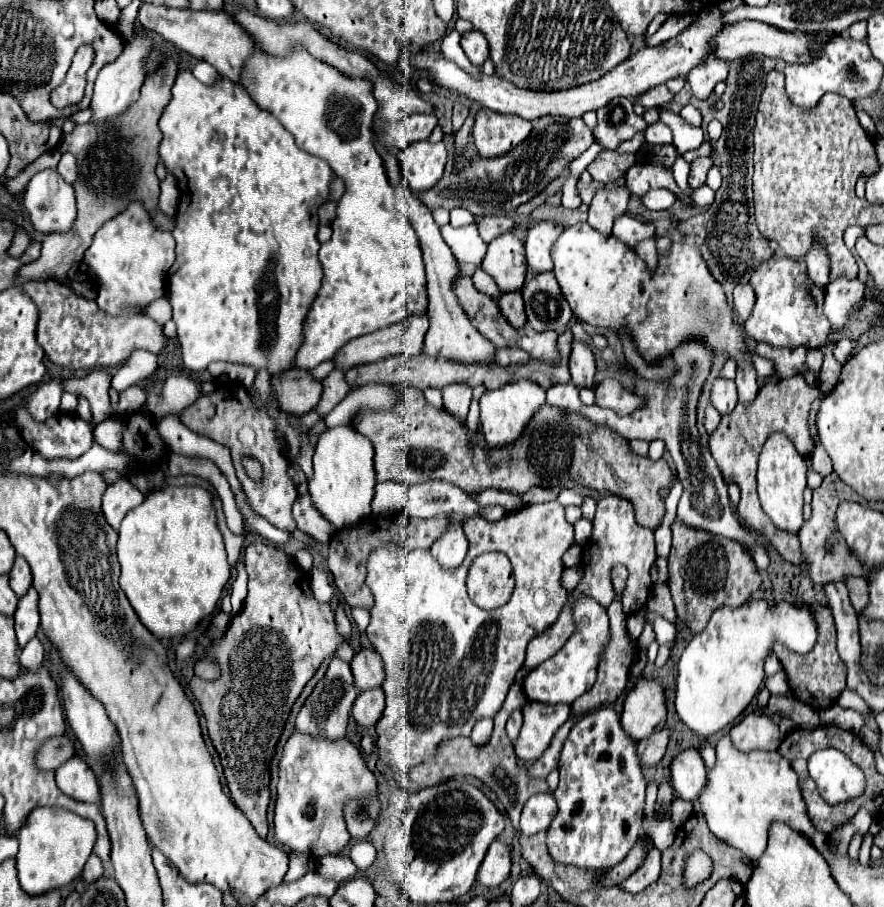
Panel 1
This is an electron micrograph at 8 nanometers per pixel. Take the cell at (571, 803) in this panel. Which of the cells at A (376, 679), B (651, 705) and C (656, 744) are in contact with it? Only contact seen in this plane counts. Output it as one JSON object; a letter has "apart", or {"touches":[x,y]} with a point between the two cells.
{"A":"apart","B":{"touches":[624,730]},"C":{"touches":[636,756]}}

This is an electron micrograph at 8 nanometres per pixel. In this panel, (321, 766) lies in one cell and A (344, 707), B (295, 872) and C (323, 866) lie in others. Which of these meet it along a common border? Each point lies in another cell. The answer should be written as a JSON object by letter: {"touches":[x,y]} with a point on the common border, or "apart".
{"A":{"touches":[319,735]},"B":{"touches":[305,853]},"C":{"touches":[328,854]}}

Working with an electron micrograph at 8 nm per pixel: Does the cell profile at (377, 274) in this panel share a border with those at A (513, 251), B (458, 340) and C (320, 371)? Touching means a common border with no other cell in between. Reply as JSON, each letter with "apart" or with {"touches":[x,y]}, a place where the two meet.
{"A":"apart","B":{"touches":[422,258]},"C":{"touches":[320,363]}}

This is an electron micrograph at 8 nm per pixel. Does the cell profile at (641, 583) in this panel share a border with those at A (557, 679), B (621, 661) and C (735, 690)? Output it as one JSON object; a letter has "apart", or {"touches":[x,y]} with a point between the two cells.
{"A":{"touches":[594,598]},"B":{"touches":[622,589]},"C":"apart"}

